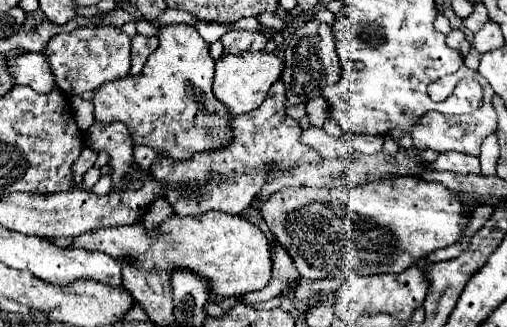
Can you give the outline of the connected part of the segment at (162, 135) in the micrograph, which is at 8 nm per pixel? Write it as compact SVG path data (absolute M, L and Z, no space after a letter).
M187 24L165 26L159 34L159 48L149 56L141 74L105 82L95 90L91 98L95 122L123 122L131 132L133 146L145 144L173 160L189 160L199 152L227 148L233 142L233 114L215 98L213 76L215 60L197 30Z

